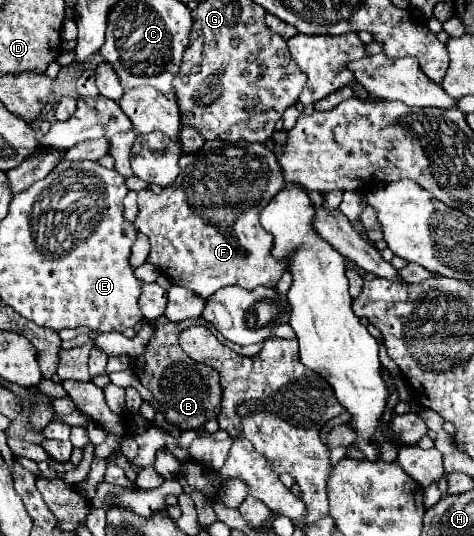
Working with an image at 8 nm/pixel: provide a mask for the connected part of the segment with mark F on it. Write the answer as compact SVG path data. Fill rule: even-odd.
M221 139L205 141L199 151L183 153L179 159L179 167L181 171L175 183L163 187L159 195L151 193L151 189L143 189L137 193L139 215L135 219L135 225L141 229L141 233L149 237L151 253L147 261L155 265L163 275L167 275L171 283L195 291L203 299L209 299L217 289L225 285L241 285L245 289L255 289L257 285L275 287L281 275L287 271L287 261L277 261L271 255L273 235L261 229L259 215L261 209L265 209L265 205L277 193L281 193L287 183L269 145L247 141L237 141L237 145L229 145Z

